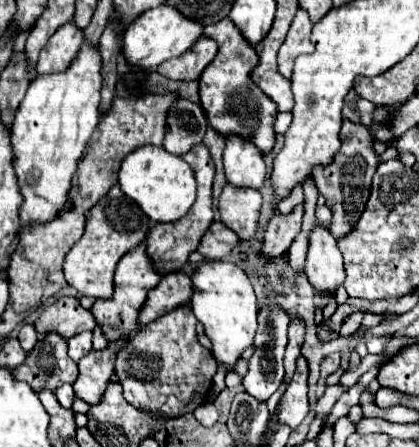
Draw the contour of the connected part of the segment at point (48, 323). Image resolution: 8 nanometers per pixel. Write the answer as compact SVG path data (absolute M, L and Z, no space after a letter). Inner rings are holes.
M60 297L34 321L36 331L56 331L64 339L70 339L82 331L94 329L94 315L84 309L76 297Z

